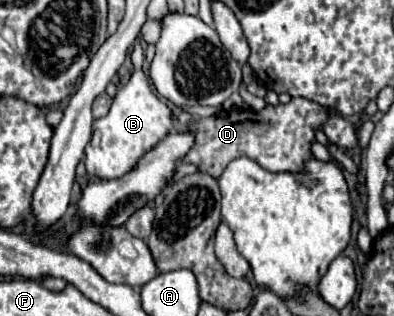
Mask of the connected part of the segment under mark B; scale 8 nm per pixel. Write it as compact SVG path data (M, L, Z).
M137 65L127 85L123 85L113 97L109 113L97 119L93 127L101 131L101 141L97 147L85 149L87 173L99 179L117 179L137 167L137 161L173 129L173 121L171 109L155 95L149 79L141 71L141 65Z

